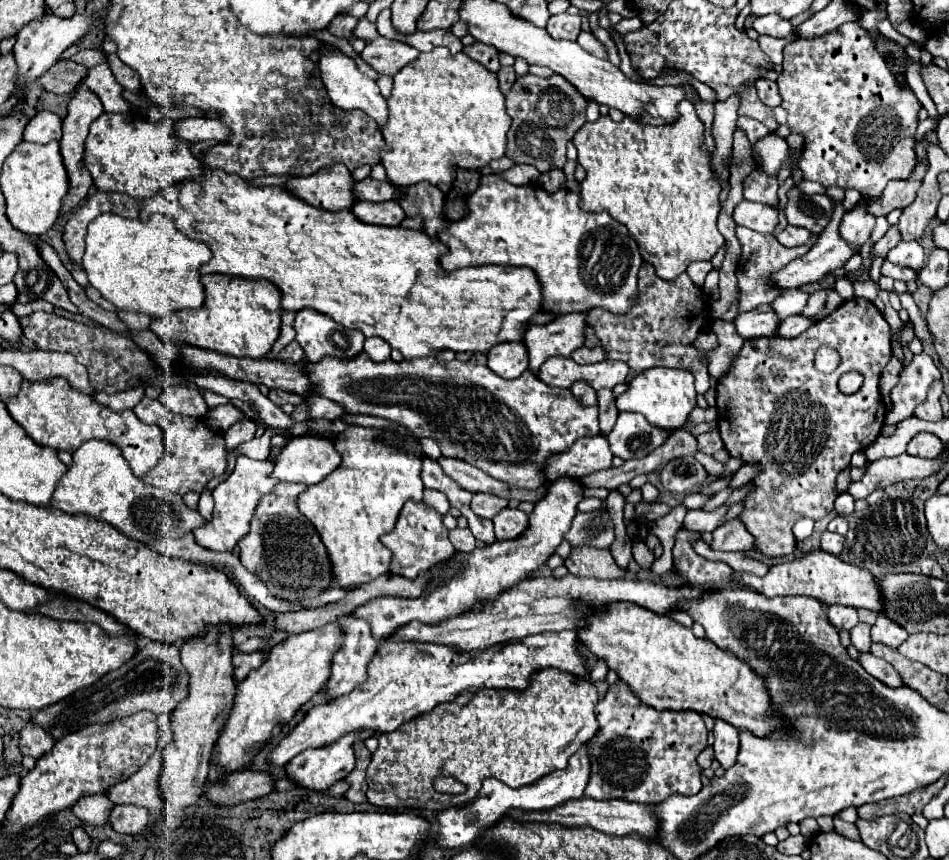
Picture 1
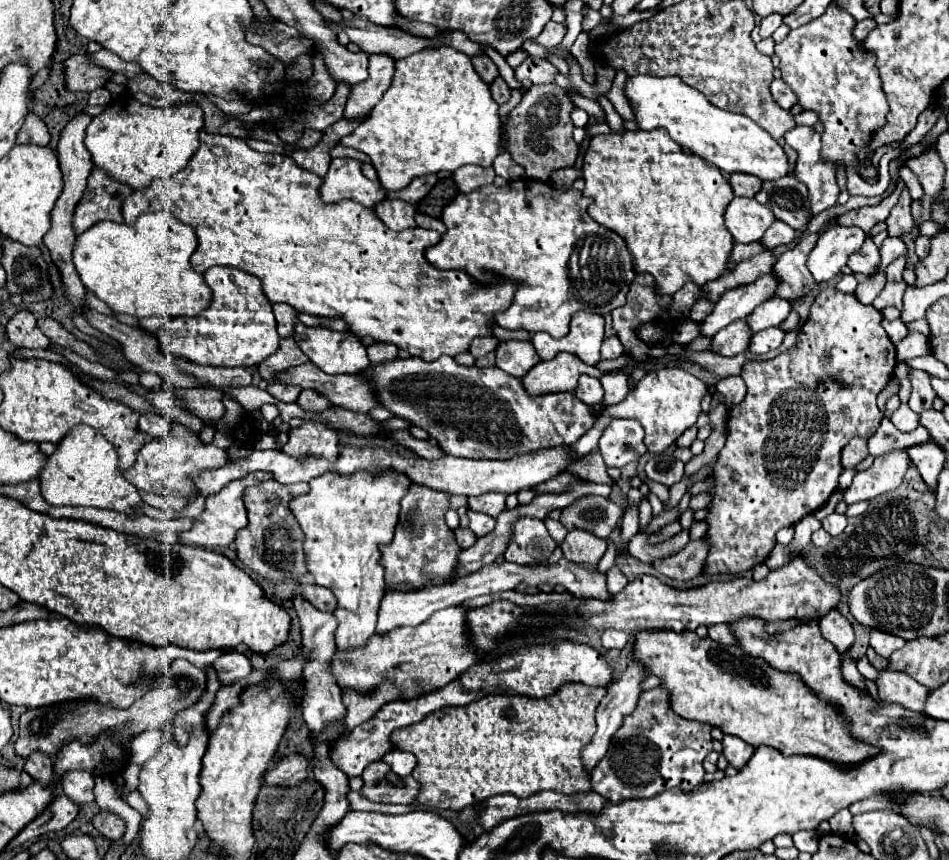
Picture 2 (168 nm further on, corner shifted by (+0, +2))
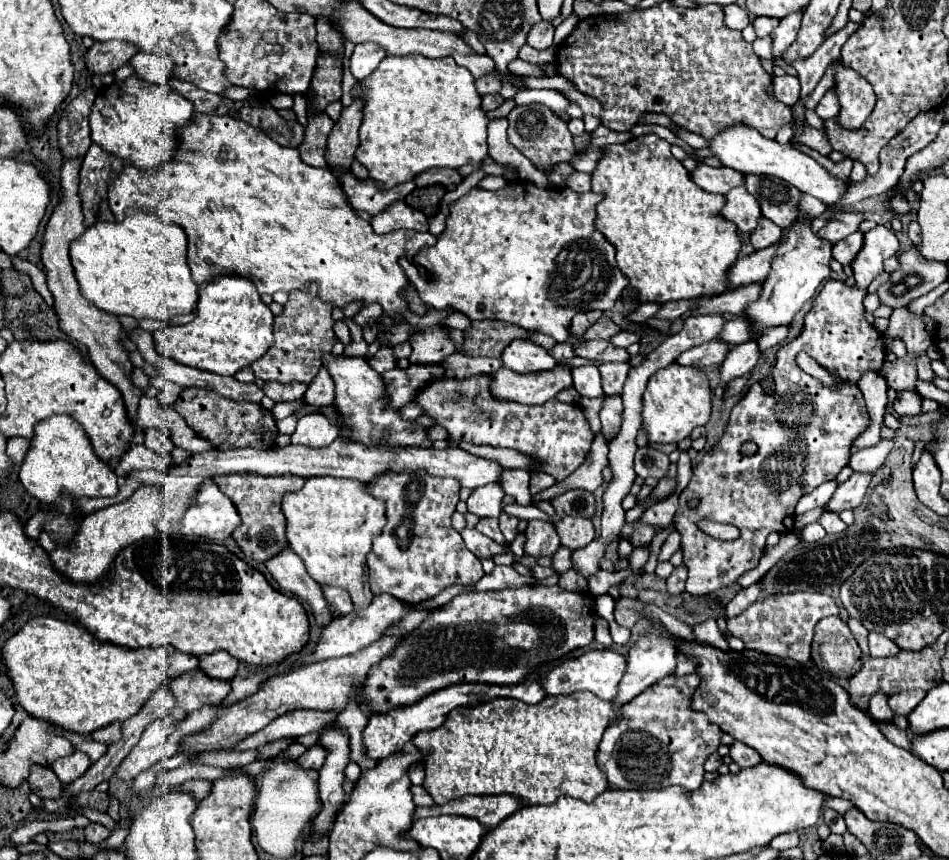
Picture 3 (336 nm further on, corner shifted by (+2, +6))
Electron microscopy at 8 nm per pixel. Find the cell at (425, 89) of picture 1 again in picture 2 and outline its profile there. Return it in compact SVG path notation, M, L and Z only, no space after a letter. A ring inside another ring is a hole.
M439 46L439 50L423 50L423 54L411 54L395 62L395 76L389 90L371 110L369 118L357 126L353 134L339 140L339 144L365 152L385 190L401 190L413 178L437 174L441 170L455 172L465 164L491 166L501 150L499 104L493 102L487 82L479 78L469 56L449 46Z

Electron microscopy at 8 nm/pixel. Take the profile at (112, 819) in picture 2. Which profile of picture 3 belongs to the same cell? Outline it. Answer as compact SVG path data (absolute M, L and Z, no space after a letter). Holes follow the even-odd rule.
M93 822L93 824L89 824L85 828L85 840L91 842L91 844L101 844L107 838L109 838L109 830L105 826L101 826L101 824Z

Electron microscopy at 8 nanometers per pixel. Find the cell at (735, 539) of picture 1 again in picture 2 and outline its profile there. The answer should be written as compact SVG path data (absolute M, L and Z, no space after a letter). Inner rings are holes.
M705 538L701 540L693 540L689 542L683 550L679 550L677 554L673 556L667 556L667 558L661 558L661 560L655 560L651 562L651 566L669 576L669 578L675 578L675 580L691 580L693 576L697 576L707 560L707 554L709 554L709 542Z

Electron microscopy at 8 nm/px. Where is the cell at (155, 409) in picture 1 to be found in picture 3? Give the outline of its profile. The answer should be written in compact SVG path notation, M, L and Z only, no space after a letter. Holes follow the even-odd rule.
M149 428L145 430L145 446L153 452L157 452L159 456L171 454L173 450L173 440L165 430L157 430L157 428Z

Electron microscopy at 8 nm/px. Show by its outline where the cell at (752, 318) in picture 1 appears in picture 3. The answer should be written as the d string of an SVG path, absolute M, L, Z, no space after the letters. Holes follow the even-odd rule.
M713 340L701 346L693 346L691 350L685 350L675 362L681 366L711 366L711 364L721 364L727 352L729 346L725 342Z

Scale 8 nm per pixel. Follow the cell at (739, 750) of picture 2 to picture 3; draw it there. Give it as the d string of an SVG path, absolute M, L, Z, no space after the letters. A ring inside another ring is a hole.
M735 742L735 744L731 746L731 754L729 754L729 756L731 756L733 762L737 762L741 768L753 768L753 766L757 766L757 764L763 762L761 756L759 756L753 748L745 746L743 742Z

